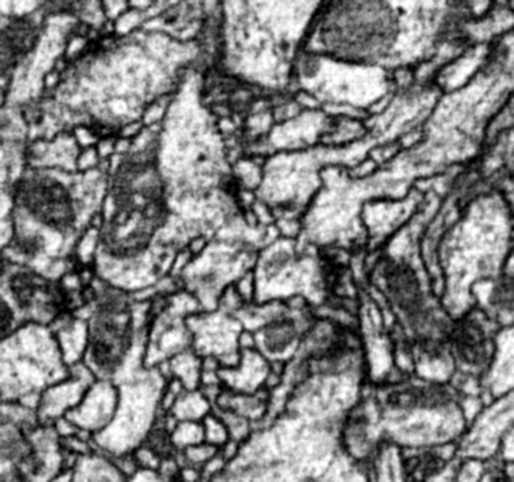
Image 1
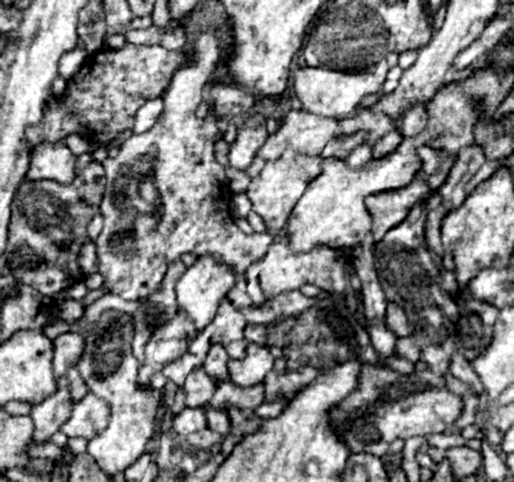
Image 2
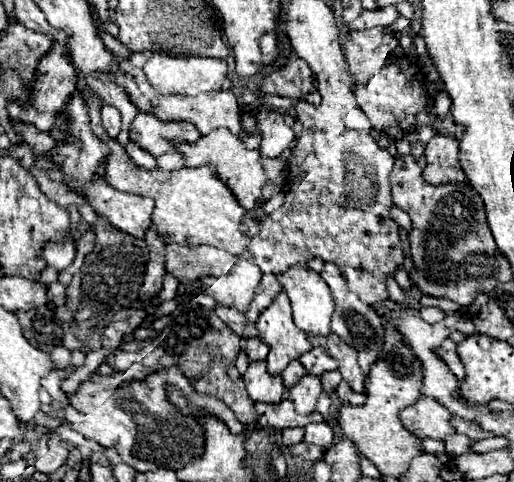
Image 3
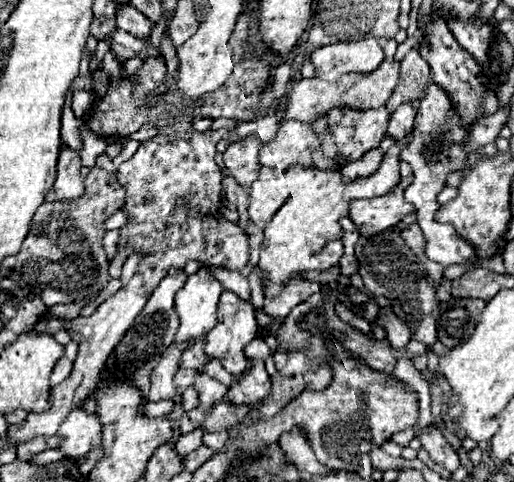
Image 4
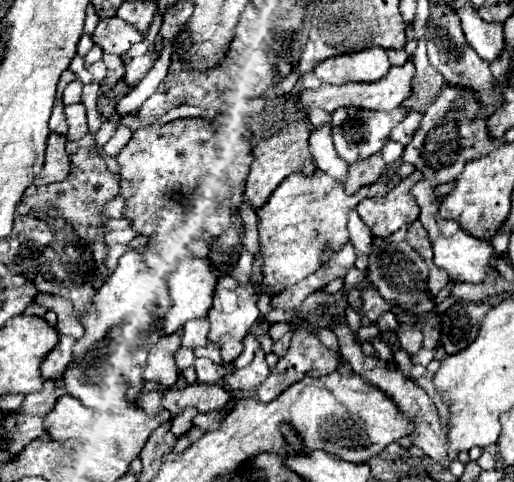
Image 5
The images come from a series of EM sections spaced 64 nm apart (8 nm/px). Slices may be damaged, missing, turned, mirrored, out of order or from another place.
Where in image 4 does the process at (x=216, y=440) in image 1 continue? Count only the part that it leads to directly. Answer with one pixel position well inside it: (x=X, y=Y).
(x=218, y=440)

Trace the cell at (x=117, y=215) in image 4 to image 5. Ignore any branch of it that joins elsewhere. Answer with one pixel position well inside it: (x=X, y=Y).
(x=115, y=209)

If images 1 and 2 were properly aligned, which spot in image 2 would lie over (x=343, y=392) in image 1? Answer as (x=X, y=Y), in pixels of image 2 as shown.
(x=348, y=382)

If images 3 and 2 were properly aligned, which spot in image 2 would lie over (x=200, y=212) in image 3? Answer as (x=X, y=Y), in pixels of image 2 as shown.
(x=322, y=210)

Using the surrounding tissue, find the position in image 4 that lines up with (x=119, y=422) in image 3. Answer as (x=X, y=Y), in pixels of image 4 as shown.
(x=384, y=407)

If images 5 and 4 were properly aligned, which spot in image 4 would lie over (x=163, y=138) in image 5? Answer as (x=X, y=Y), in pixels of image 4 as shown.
(x=168, y=150)

